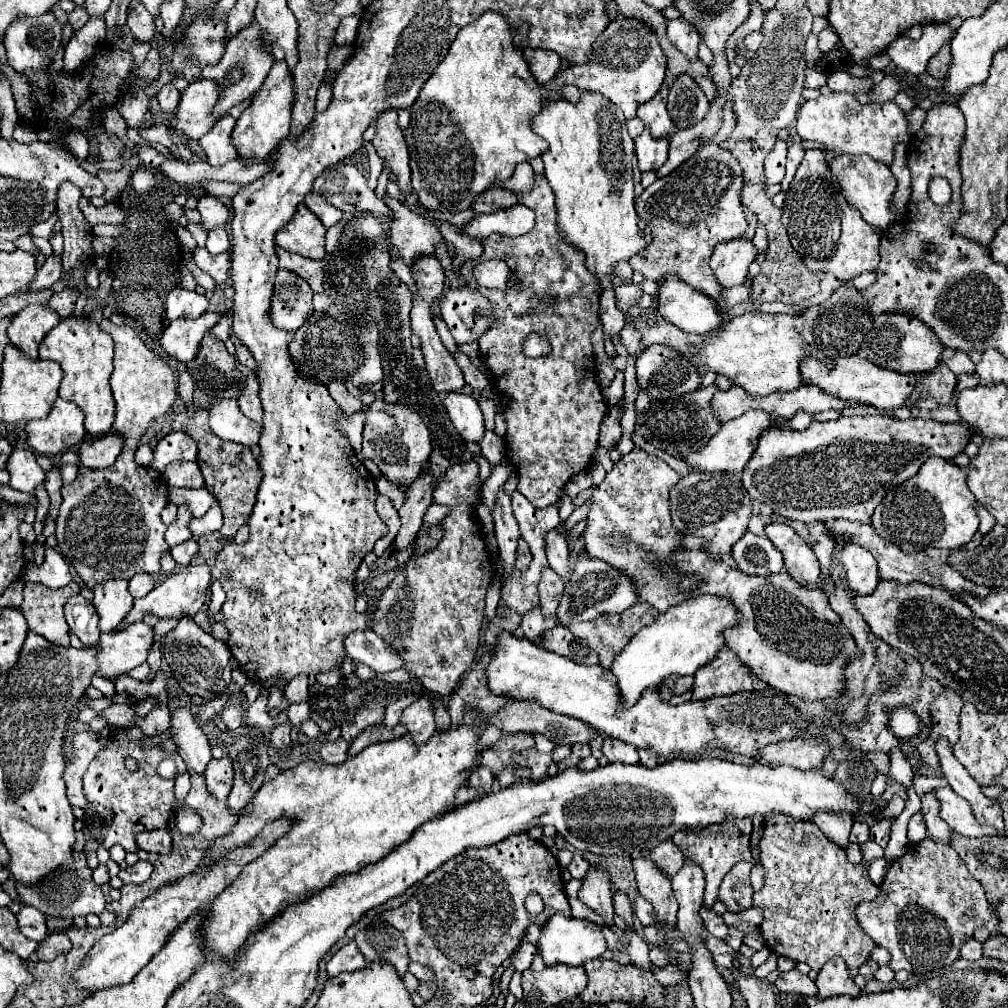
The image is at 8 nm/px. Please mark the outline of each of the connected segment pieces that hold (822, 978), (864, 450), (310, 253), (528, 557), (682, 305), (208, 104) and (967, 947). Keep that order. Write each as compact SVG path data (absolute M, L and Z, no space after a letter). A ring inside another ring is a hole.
M830 959L820 969L816 987L818 987L820 999L828 999L828 997L836 997L836 995L848 995L848 997L860 995L860 989L856 987L854 979L850 977L844 959Z
M864 415L864 417L840 417L836 421L824 421L824 423L810 423L808 429L804 431L790 431L790 429L770 429L766 431L760 441L758 441L758 449L754 453L754 457L748 461L748 465L744 467L744 477L742 483L746 487L746 491L750 493L752 499L766 503L772 507L772 511L776 515L782 515L786 519L794 519L800 523L814 523L814 521L828 521L828 519L848 519L848 521L858 521L858 523L870 523L872 511L876 509L876 505L882 501L882 497L886 495L886 491L890 491L892 487L908 481L910 477L914 477L918 473L918 469L924 465L924 461L932 455L938 455L942 459L954 459L958 453L964 451L964 447L972 441L972 427L964 427L962 423L938 423L934 419L894 419L894 417L886 417L886 415Z
M300 203L296 215L286 223L284 229L276 233L276 245L284 247L290 253L300 253L310 259L322 259L326 255L324 249L326 227Z
M520 537L520 543L518 543L518 551L516 551L516 569L524 571L532 561L532 553L528 551L528 543L524 543L524 539Z
M668 277L660 283L658 301L660 315L686 333L706 335L722 325L722 315L716 309L716 303L712 303L704 293L682 283L678 277Z
M210 79L194 81L182 91L180 107L172 119L172 127L182 131L190 139L200 139L208 129L214 127L218 117L212 115L216 101L220 99L220 87Z
M968 939L962 949L960 949L960 957L968 959L968 961L976 961L982 957L982 943L976 939Z

